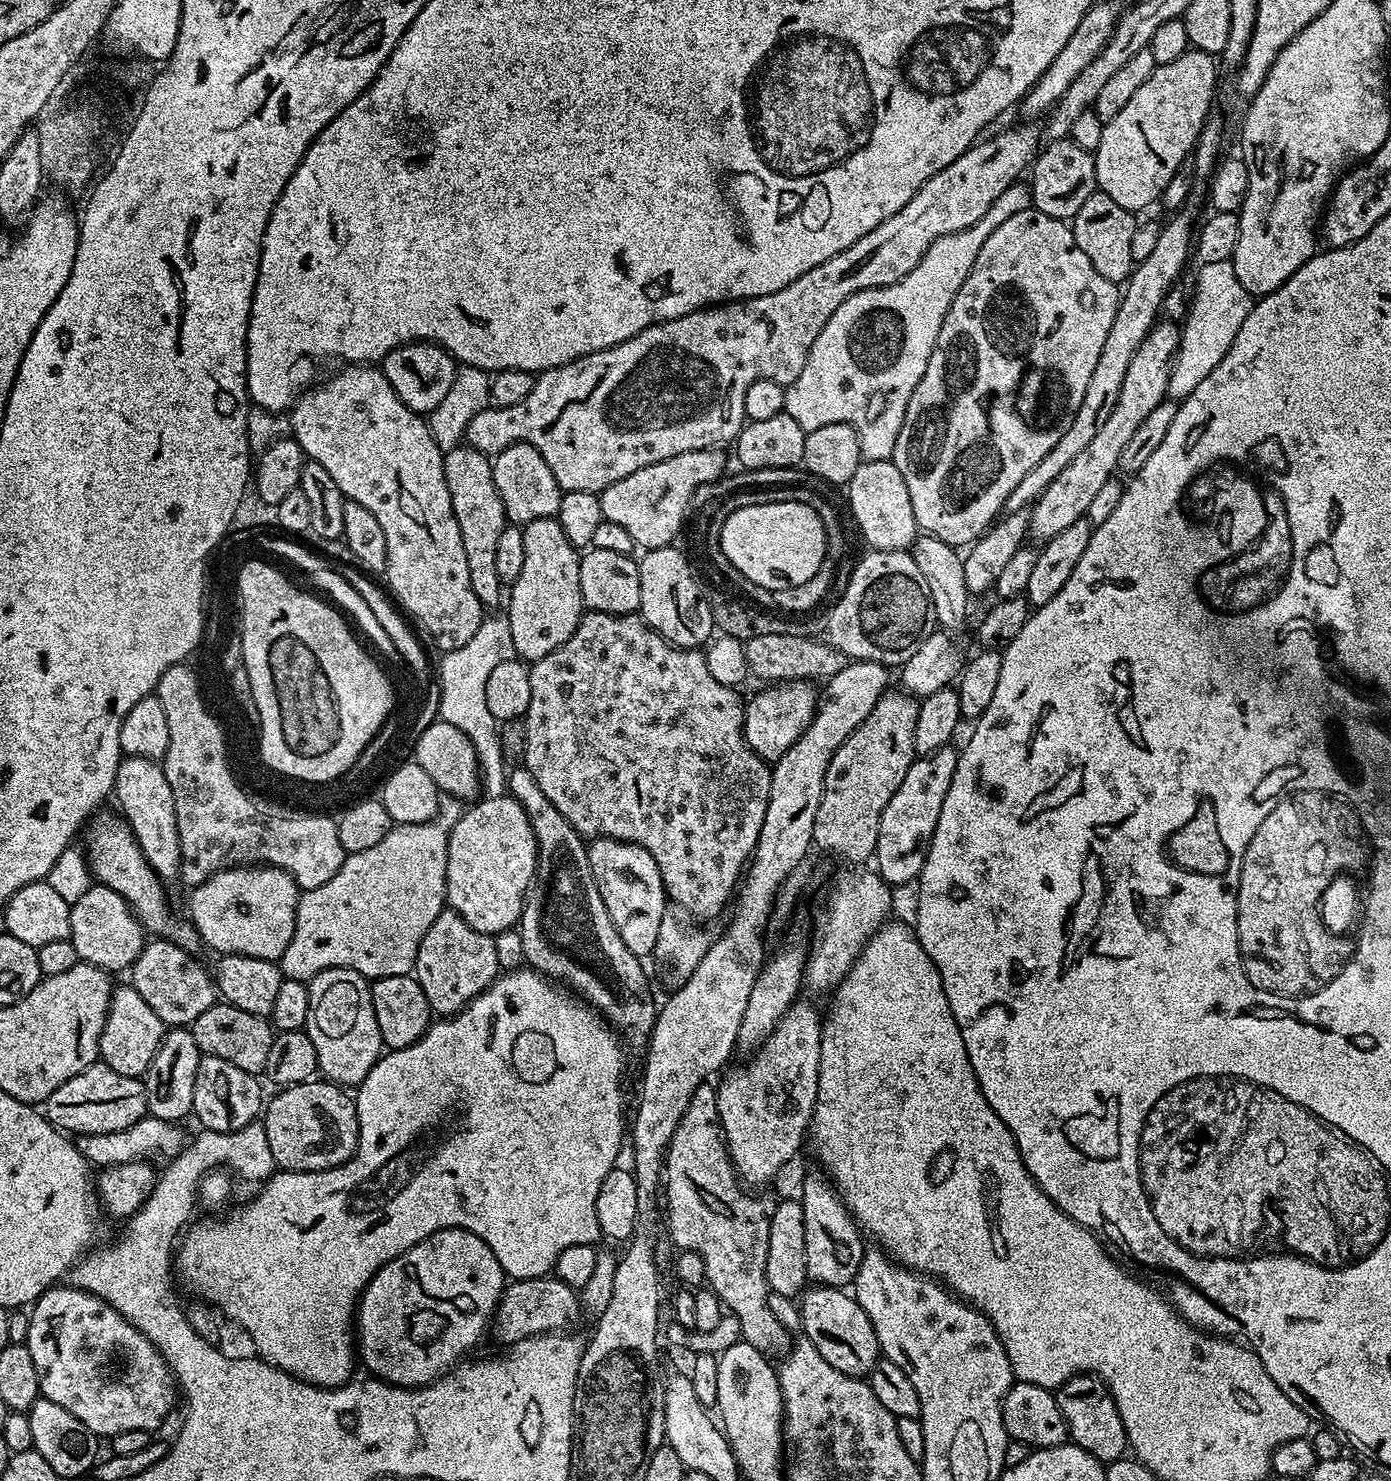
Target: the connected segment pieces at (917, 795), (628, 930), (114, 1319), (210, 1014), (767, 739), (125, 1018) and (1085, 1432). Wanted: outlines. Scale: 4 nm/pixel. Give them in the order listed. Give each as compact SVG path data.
M952 746L940 748L934 754L913 760L910 770L906 770L906 776L902 778L902 785L898 786L882 812L874 864L877 864L877 873L890 886L915 881L919 877L934 826L938 826L938 814L942 814L942 802L946 802L946 790L950 790L958 766L960 752L954 749Z
M609 836L593 839L588 844L588 857L594 886L598 886L598 894L602 894L602 902L606 902L606 914L610 914L622 942L626 942L626 950L641 958L651 957L666 915L666 893L658 862L654 862L642 846Z
M60 1287L47 1288L30 1308L26 1343L34 1358L40 1396L70 1410L98 1438L111 1438L126 1430L155 1433L155 1428L167 1418L168 1403L172 1400L168 1389L170 1369L163 1354L102 1298L80 1288Z
M217 1002L195 1019L190 1026L190 1031L203 1055L223 1058L238 1069L255 1076L264 1072L274 1035L271 1023L265 1017L248 1014L232 1004Z
M785 680L764 686L744 705L744 740L762 760L775 762L786 754L815 718L818 688L807 680Z
M130 986L113 987L112 1001L100 1035L99 1059L110 1066L110 1070L118 1070L118 1074L143 1077L150 1062L154 1062L154 1054L158 1054L158 1046L164 1040L165 1031L166 1025L162 1018L158 1018L158 1014L146 1006L146 1001L142 999L142 994L138 994L138 990Z
M1077 1374L1068 1379L1065 1384L1060 1385L1056 1392L1056 1401L1062 1410L1062 1418L1068 1427L1068 1440L1076 1444L1086 1454L1090 1454L1101 1462L1111 1462L1121 1459L1129 1451L1126 1430L1122 1426L1122 1414L1118 1414L1118 1406L1114 1398L1109 1394L1108 1388L1102 1380L1091 1374Z

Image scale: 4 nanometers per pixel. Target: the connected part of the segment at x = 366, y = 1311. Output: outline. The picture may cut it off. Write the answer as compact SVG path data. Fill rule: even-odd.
M441 1228L435 1232L433 1236L428 1237L422 1244L416 1244L410 1250L400 1252L393 1255L390 1262L386 1262L374 1274L374 1278L370 1280L360 1293L360 1303L357 1313L354 1317L354 1332L358 1337L358 1356L364 1359L364 1364L369 1368L371 1375L375 1379L382 1380L386 1384L396 1384L399 1388L419 1388L426 1384L432 1384L435 1380L445 1376L447 1372L452 1371L465 1359L464 1356L476 1343L479 1342L490 1328L492 1315L496 1313L496 1307L500 1301L500 1295L506 1287L506 1277L502 1266L498 1262L498 1258L494 1254L494 1250L490 1250L490 1246L486 1246L486 1242L482 1242L482 1238L478 1238L472 1232L467 1232L465 1228Z

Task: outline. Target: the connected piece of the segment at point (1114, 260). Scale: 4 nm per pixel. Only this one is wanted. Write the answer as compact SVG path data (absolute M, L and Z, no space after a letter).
M1095 191L1082 202L1082 210L1072 217L1070 227L1074 234L1074 242L1078 242L1078 250L1090 258L1094 270L1102 274L1102 278L1113 282L1124 282L1134 271L1134 261L1130 254L1130 242L1134 239L1134 230L1138 223L1137 217L1127 212L1110 194Z

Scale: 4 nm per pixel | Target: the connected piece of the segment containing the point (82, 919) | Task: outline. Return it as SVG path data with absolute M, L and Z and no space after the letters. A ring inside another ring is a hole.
M93 883L86 894L78 898L78 902L70 905L68 940L72 942L83 963L98 966L109 974L117 974L123 968L124 971L131 969L138 954L144 949L146 933L120 895L105 884Z

